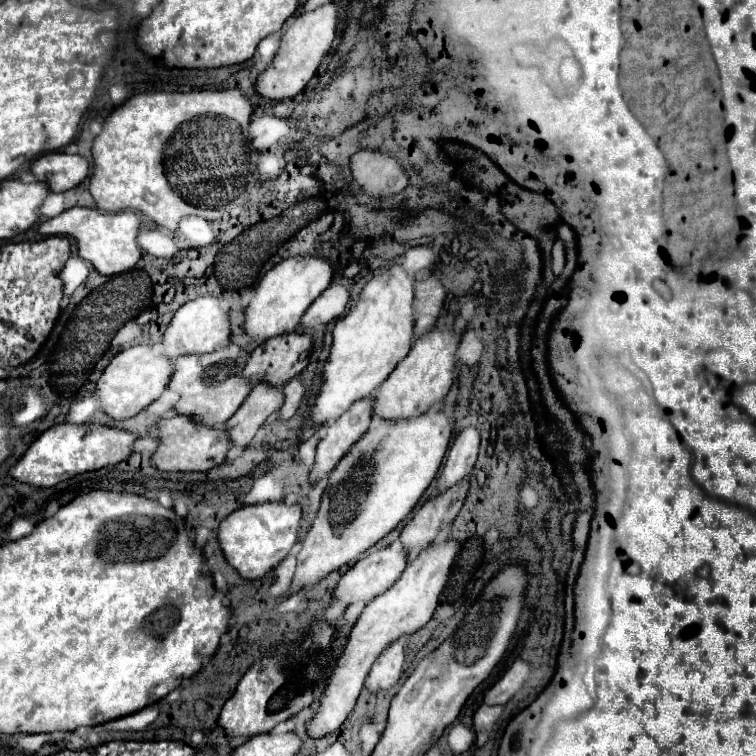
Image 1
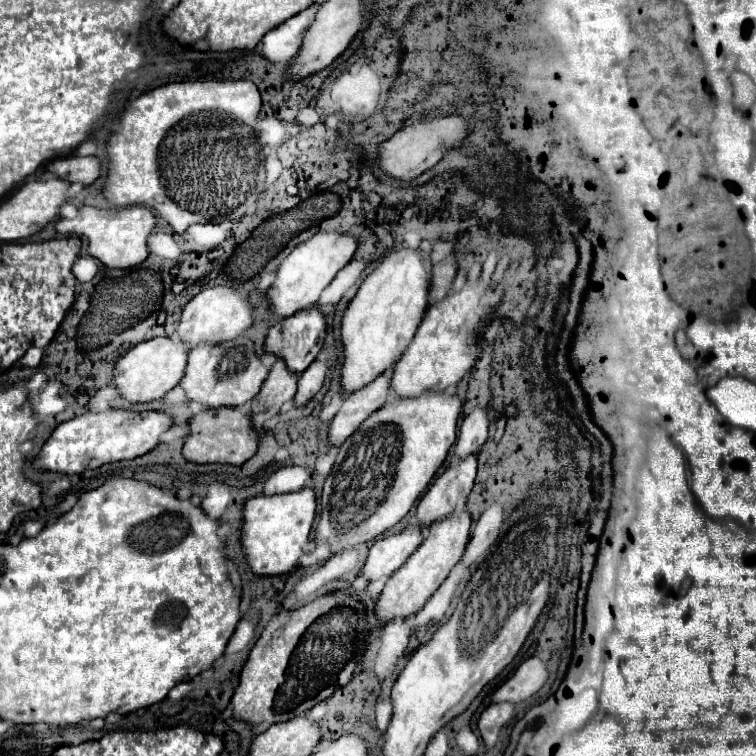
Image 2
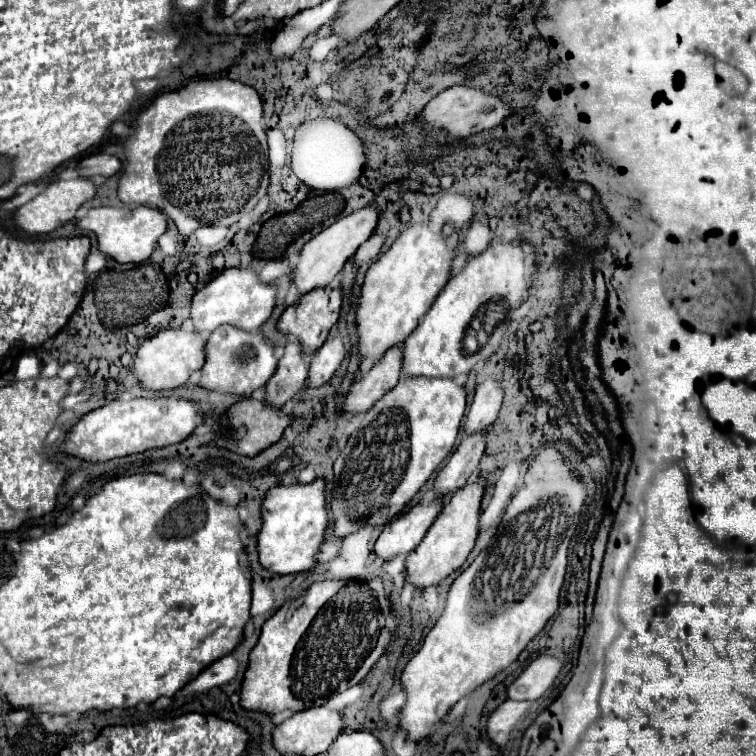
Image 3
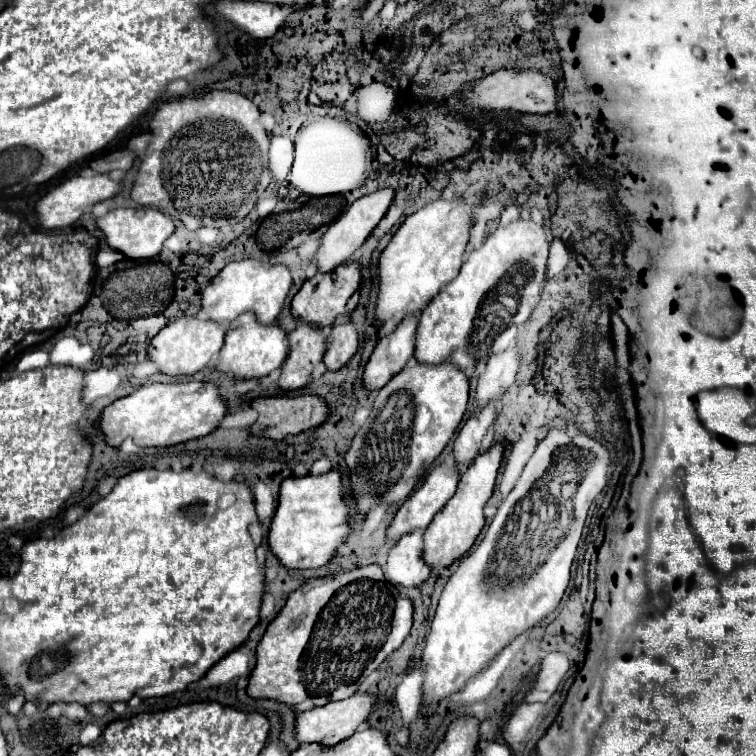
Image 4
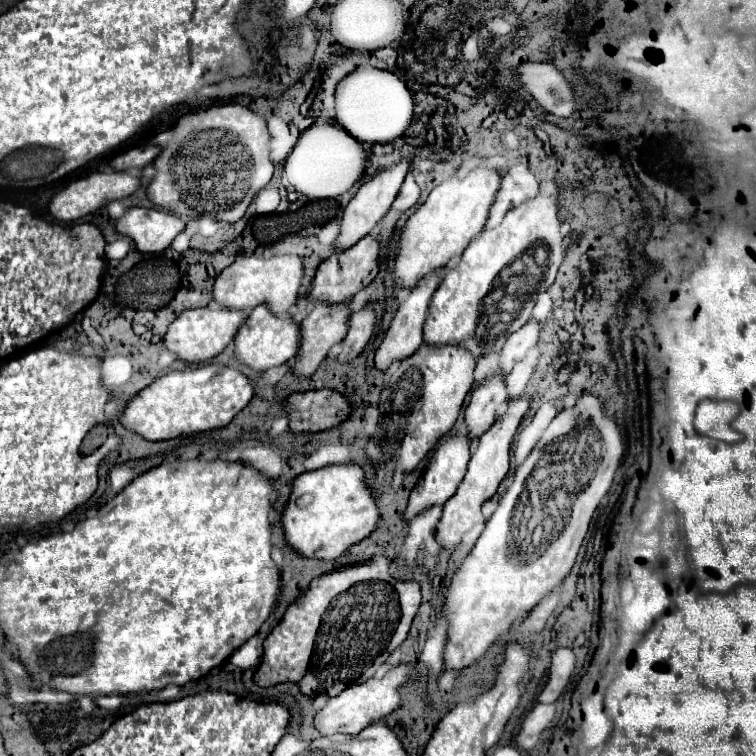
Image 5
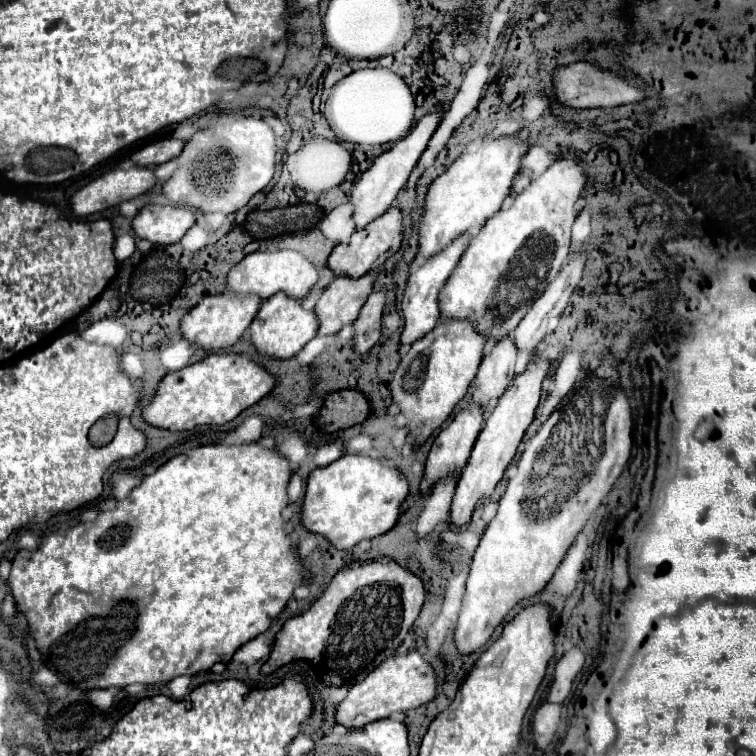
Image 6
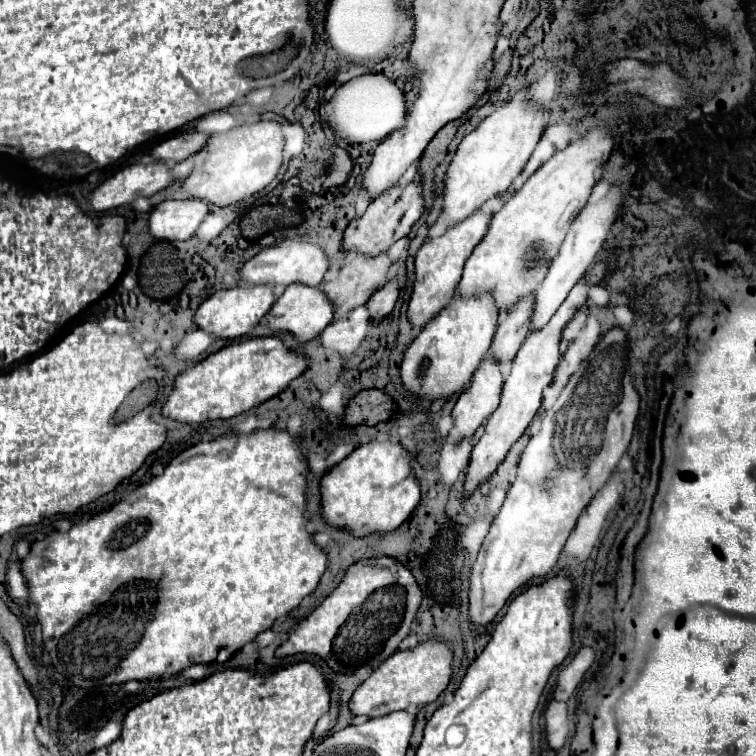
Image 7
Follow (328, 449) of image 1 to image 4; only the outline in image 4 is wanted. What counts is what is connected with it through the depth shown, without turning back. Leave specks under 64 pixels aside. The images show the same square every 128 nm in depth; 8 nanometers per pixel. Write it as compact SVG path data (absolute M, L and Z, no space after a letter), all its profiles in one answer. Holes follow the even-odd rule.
M406 318L374 348L362 374L362 382L368 392L384 388L384 384L388 384L388 380L392 380L392 376L396 376L414 356L416 324L418 318Z

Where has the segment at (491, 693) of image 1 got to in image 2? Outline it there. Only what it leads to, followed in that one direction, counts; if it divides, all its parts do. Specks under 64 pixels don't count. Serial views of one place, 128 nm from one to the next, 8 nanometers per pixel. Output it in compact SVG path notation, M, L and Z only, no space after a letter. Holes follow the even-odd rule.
M540 658L524 660L512 678L508 678L494 694L492 702L520 702L540 690L546 682L546 668Z

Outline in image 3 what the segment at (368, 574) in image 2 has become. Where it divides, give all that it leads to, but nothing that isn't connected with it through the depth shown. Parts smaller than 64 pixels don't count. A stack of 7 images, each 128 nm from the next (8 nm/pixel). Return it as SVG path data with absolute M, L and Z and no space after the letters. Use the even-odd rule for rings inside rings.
M430 500L428 504L416 504L406 514L398 516L384 526L382 534L374 544L374 552L380 560L392 560L400 554L412 552L428 532L434 518L440 514L440 500Z

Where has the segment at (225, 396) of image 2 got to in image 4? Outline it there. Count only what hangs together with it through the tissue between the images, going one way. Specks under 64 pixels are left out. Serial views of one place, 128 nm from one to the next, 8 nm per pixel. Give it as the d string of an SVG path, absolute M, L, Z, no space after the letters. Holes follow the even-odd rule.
M246 312L228 324L224 346L220 350L218 360L214 362L214 368L222 374L234 374L236 378L256 378L258 380L278 370L282 362L286 360L286 356L288 356L288 334L274 324L272 326L256 324L254 314Z

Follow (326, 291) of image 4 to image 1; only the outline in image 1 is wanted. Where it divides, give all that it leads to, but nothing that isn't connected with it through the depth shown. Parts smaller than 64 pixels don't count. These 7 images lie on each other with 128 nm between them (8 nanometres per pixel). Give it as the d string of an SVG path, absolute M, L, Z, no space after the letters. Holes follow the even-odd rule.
M302 332L276 336L260 344L246 362L244 378L282 386L296 378L310 360L312 338Z

